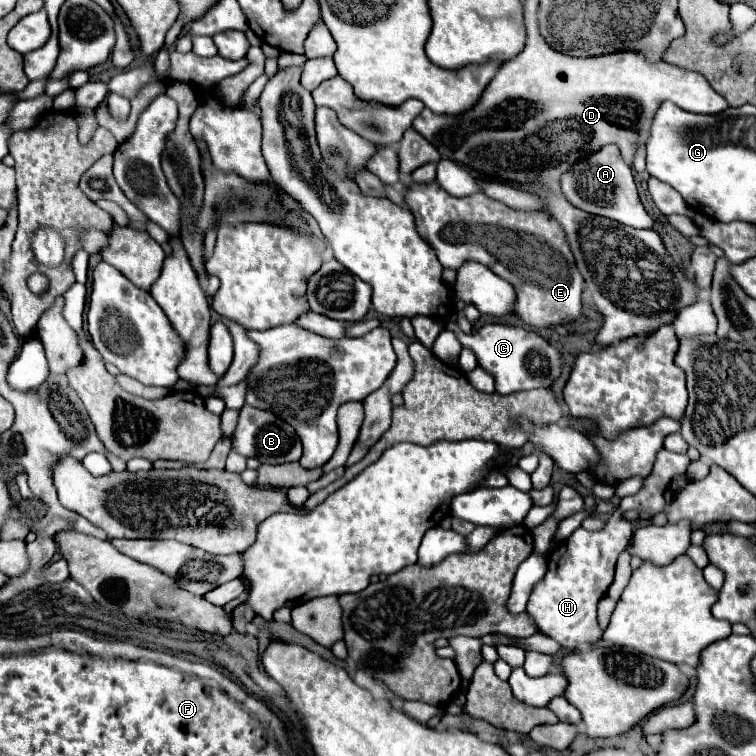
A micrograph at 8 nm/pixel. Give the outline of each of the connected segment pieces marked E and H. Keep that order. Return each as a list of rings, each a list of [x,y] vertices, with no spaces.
[[[438,183],[412,185],[404,197],[406,197],[410,211],[414,213],[420,237],[432,245],[442,267],[450,267],[456,271],[464,261],[472,259],[472,261],[486,265],[490,271],[494,271],[504,281],[510,281],[510,285],[516,291],[514,314],[526,325],[542,329],[542,327],[572,323],[582,315],[584,279],[576,267],[574,255],[564,235],[564,229],[552,217],[544,213],[516,211],[500,201],[486,197],[484,193],[476,193],[468,197],[452,197]]]
[[[616,511],[602,531],[592,533],[578,527],[548,555],[548,573],[540,583],[536,583],[528,601],[528,613],[534,617],[542,633],[572,651],[582,645],[596,643],[602,637],[602,629],[596,619],[596,605],[606,595],[614,579],[616,559],[624,549],[628,549],[630,539],[632,525],[620,511]]]

